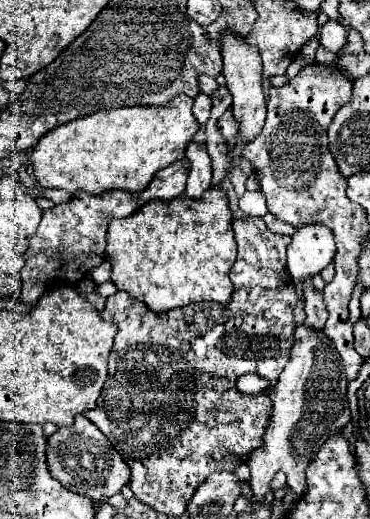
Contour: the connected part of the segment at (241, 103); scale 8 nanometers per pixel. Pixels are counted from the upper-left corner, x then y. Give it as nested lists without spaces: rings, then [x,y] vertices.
[[[220,33],[220,41],[222,41],[222,57],[224,57],[224,77],[226,77],[226,85],[232,93],[232,109],[234,109],[234,117],[240,123],[240,139],[242,143],[248,143],[252,139],[256,139],[256,135],[260,133],[264,119],[266,119],[266,97],[262,91],[262,61],[260,61],[260,53],[256,53],[256,49],[252,49],[252,45],[248,45],[244,41],[244,37],[236,37],[236,33]]]

